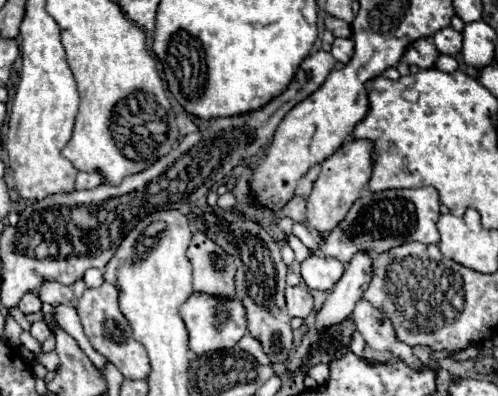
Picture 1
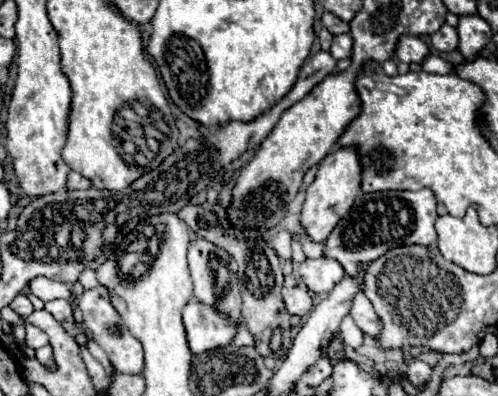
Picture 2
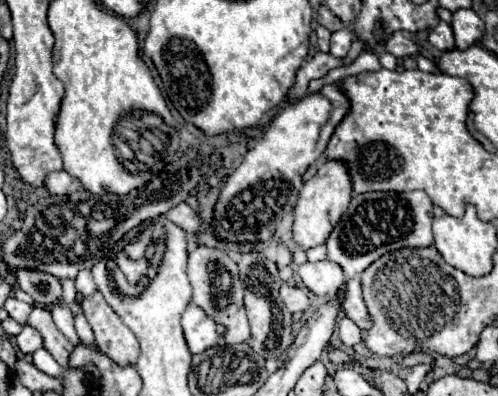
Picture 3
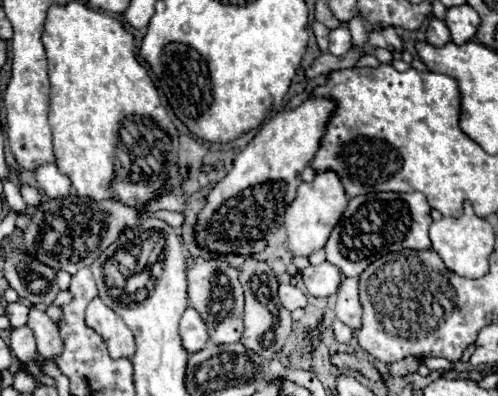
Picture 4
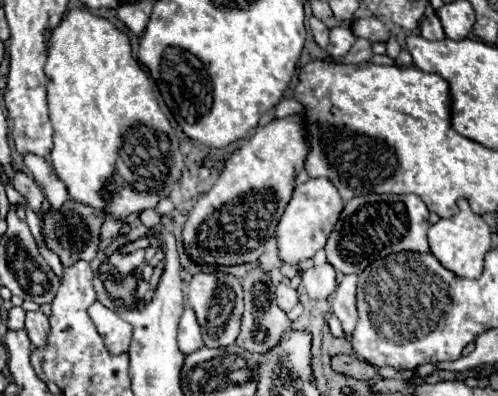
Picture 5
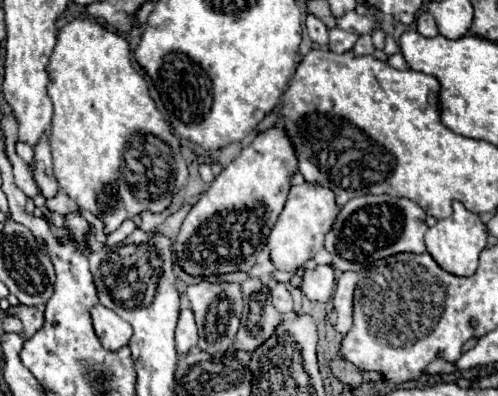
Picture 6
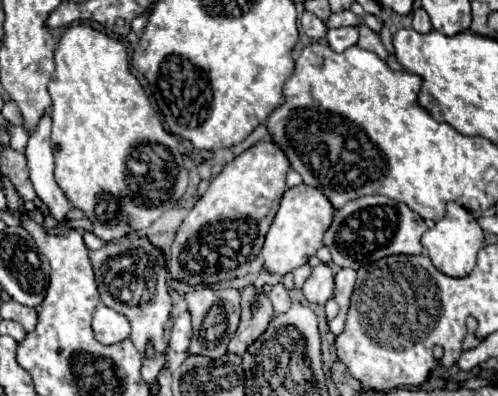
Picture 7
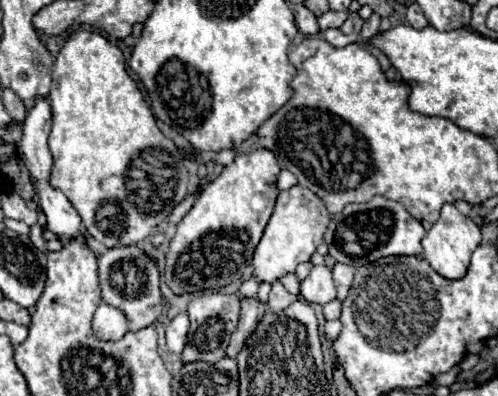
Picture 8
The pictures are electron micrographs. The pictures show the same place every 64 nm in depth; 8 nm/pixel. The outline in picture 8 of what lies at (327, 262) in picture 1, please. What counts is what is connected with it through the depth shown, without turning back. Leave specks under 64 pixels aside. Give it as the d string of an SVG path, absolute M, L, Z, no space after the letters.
M314 266L306 280L302 280L302 298L310 304L324 306L336 298L336 286L332 282L332 272L328 266Z

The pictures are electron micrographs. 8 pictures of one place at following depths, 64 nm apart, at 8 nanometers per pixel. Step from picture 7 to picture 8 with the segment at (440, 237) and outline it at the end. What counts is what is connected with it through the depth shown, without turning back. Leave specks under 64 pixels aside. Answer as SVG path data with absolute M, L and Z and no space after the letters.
M444 204L440 218L432 224L432 228L426 232L424 240L422 240L422 248L424 248L424 260L444 278L448 280L458 280L460 276L464 276L464 272L468 270L470 264L470 256L476 250L476 246L480 244L480 228L464 214L460 214L454 204Z

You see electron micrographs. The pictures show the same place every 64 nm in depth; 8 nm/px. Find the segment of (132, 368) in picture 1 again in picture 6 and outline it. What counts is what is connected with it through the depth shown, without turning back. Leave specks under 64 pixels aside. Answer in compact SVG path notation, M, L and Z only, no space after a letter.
M96 304L92 308L92 322L94 322L98 340L108 350L122 348L124 344L128 344L128 340L132 336L132 326L126 320L122 320L116 312L108 310L102 304Z

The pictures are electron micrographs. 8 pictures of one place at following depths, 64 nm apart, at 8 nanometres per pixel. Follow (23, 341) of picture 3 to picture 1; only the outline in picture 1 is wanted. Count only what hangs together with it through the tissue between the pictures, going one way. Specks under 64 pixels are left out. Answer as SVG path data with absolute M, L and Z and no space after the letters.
M34 322L34 324L30 326L30 334L32 334L32 338L36 338L40 344L44 344L44 340L50 336L50 330L48 330L48 326L46 326L44 322Z

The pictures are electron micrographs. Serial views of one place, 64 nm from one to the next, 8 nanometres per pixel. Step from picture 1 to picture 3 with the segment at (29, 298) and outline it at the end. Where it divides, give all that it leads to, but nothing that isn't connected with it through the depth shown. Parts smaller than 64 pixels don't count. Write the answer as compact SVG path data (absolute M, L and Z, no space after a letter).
M8 298L8 300L6 300L6 304L4 304L4 308L8 310L10 318L12 318L12 320L16 320L20 326L24 326L24 324L26 324L26 320L28 320L28 312L32 310L32 308L30 308L30 304L20 302L20 300L14 300L14 298Z

